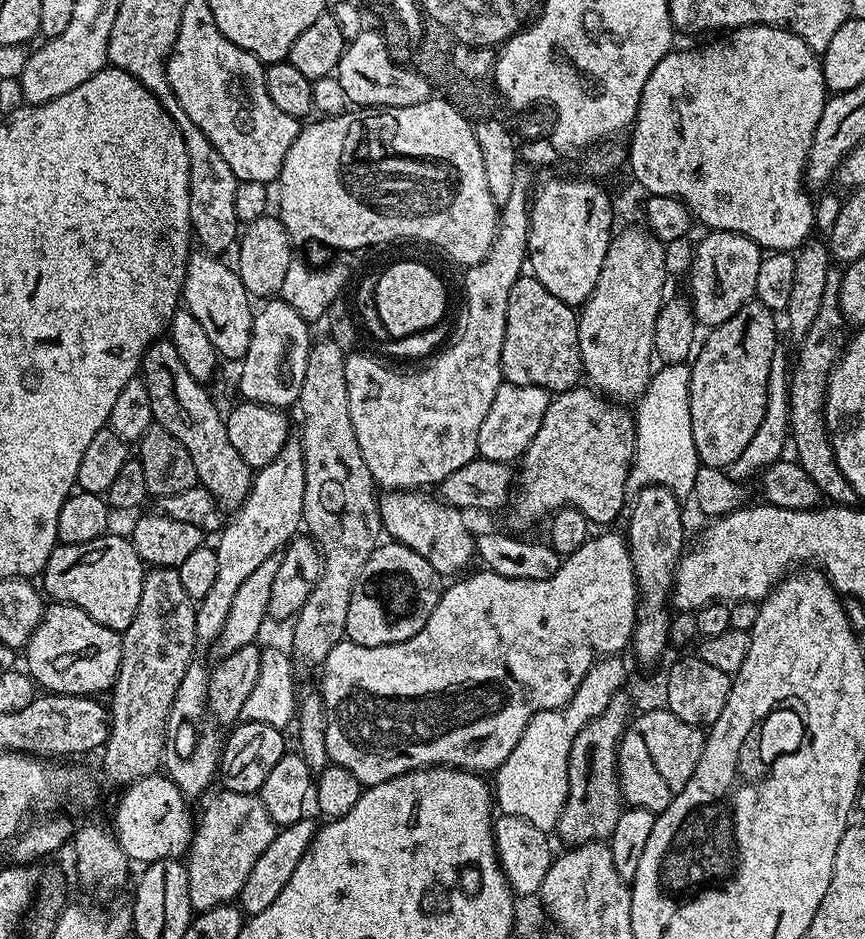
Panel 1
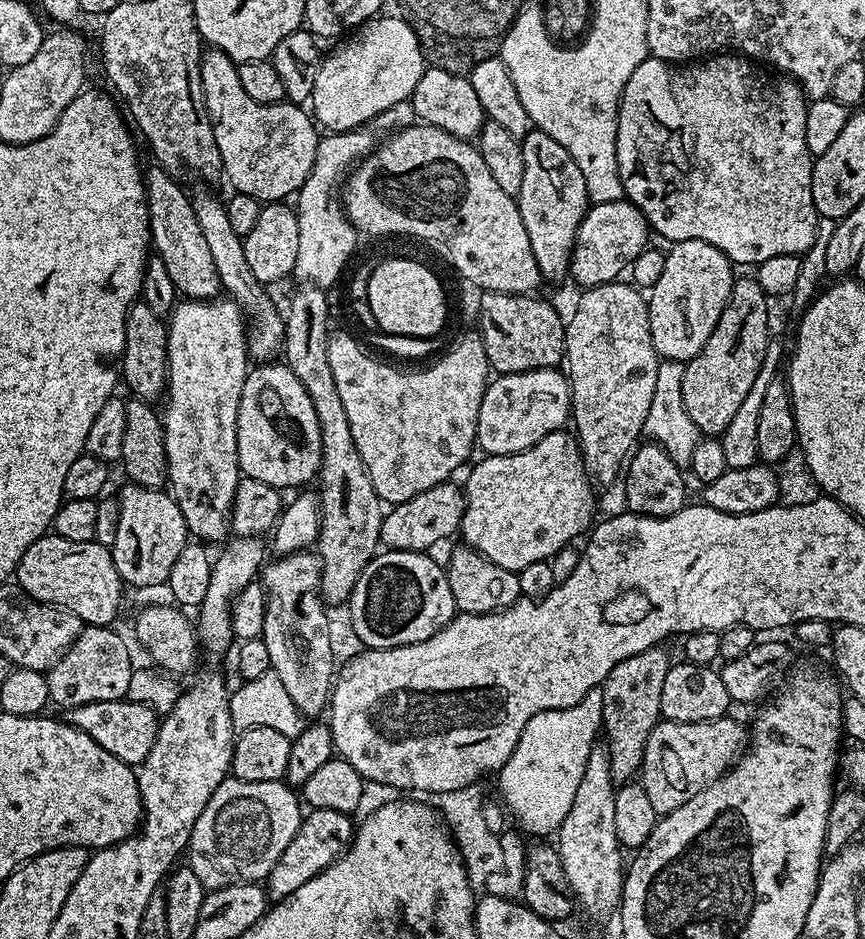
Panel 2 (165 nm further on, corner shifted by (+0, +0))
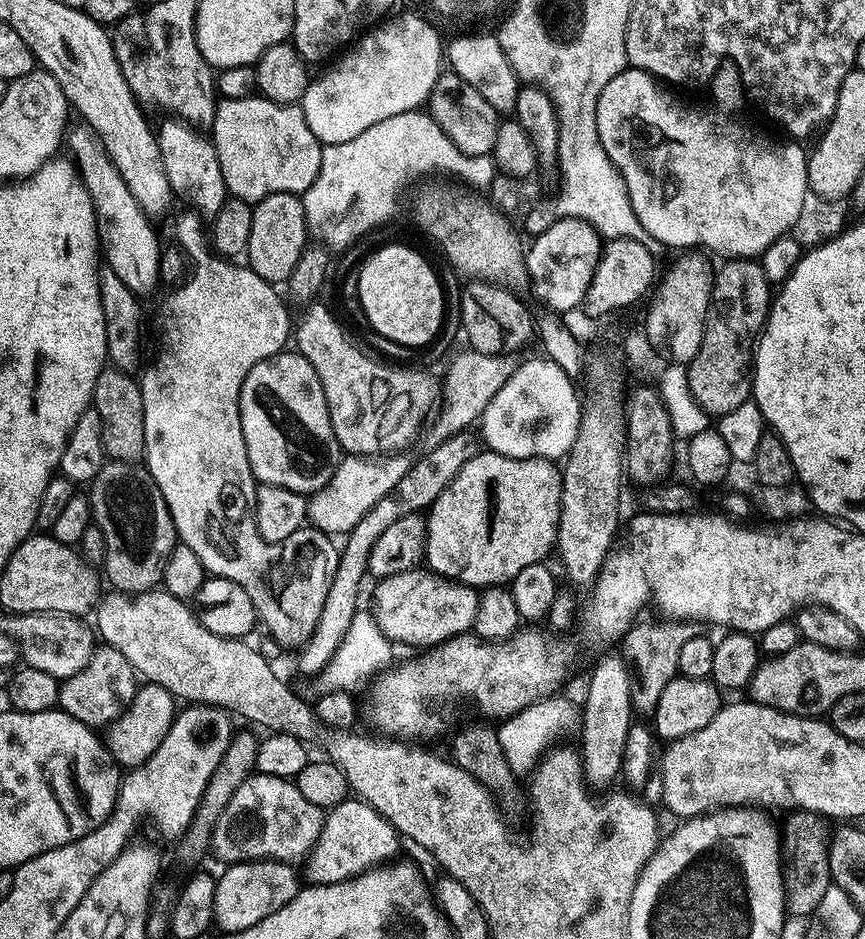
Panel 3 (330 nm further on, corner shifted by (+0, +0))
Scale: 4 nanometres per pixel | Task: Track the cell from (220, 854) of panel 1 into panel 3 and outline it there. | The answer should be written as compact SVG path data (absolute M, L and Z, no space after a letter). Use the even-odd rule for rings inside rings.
M253 774L238 786L234 798L222 810L222 818L214 826L212 835L211 851L216 852L225 865L242 864L249 860L282 860L296 862L296 859L307 857L312 847L316 845L318 834L324 825L325 809L314 806L309 802L295 786L291 779L282 776L262 776Z

